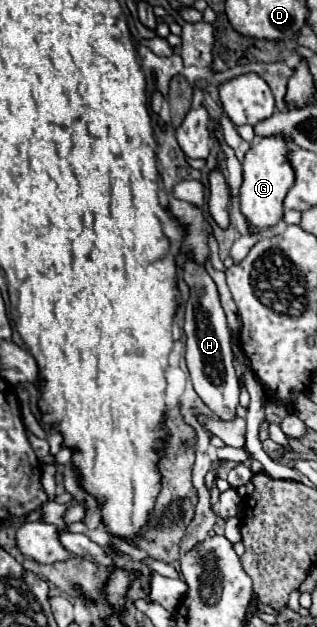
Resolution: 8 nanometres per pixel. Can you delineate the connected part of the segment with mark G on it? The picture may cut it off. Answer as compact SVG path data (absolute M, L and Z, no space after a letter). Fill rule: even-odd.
M263 137L245 153L239 205L241 205L241 213L249 223L251 233L273 229L283 219L283 199L295 181L293 169L287 161L287 149L289 147L281 137Z

